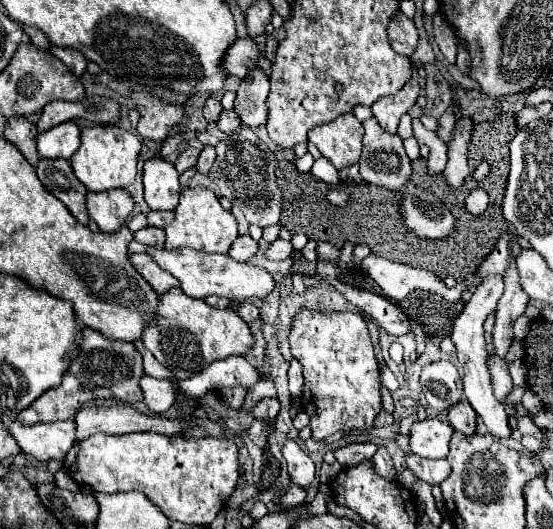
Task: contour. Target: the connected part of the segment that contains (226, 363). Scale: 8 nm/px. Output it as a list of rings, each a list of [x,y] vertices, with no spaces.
[[[230,356],[226,360],[212,362],[208,368],[204,368],[200,374],[180,380],[180,390],[186,396],[206,396],[208,392],[218,392],[222,388],[252,388],[258,384],[262,376],[258,374],[256,368],[252,368],[244,356]]]

